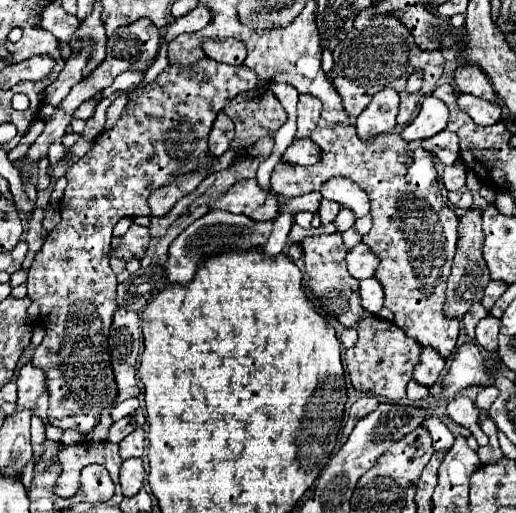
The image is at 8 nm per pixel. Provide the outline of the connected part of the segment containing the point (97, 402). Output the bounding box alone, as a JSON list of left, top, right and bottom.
[26,58,260,436]

